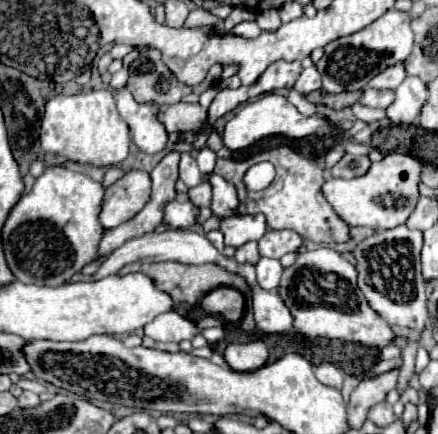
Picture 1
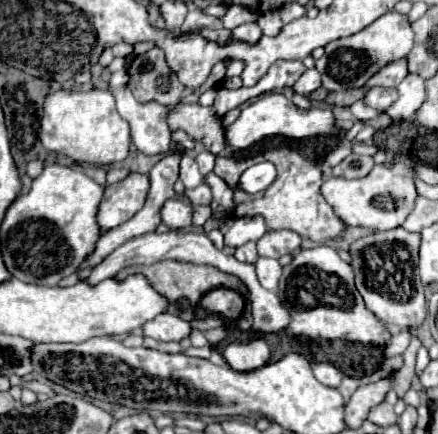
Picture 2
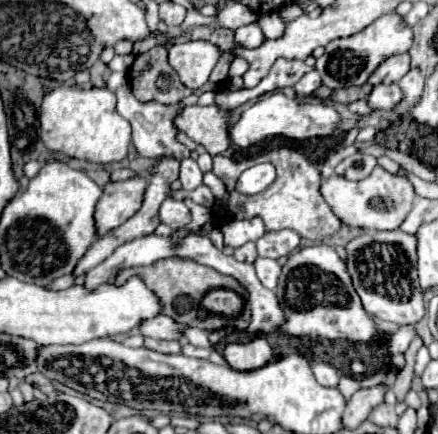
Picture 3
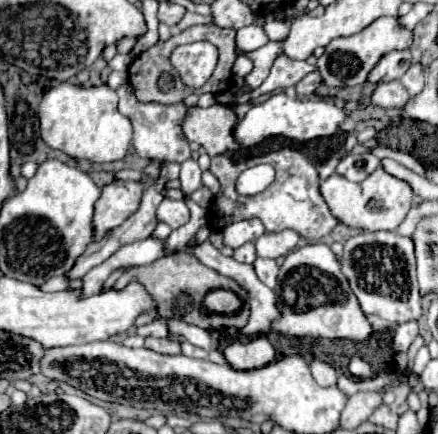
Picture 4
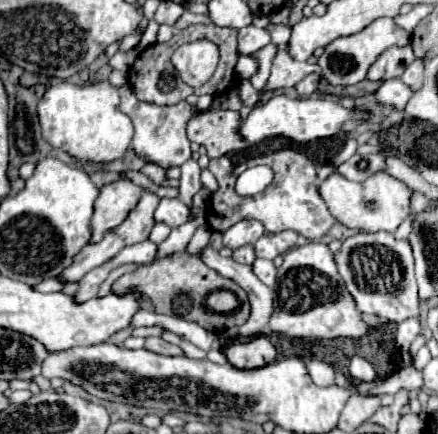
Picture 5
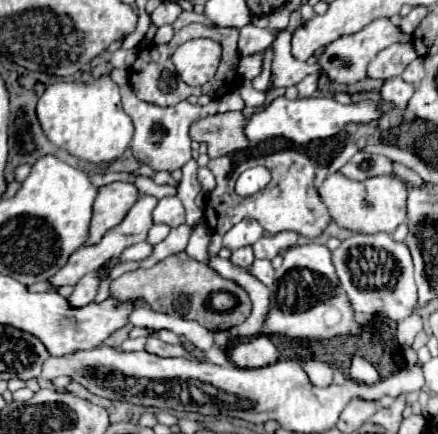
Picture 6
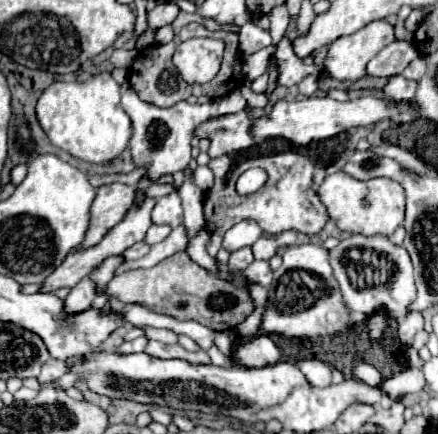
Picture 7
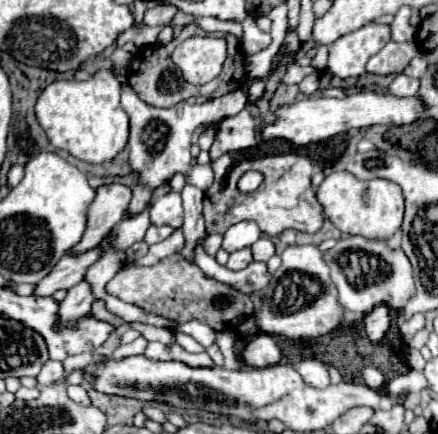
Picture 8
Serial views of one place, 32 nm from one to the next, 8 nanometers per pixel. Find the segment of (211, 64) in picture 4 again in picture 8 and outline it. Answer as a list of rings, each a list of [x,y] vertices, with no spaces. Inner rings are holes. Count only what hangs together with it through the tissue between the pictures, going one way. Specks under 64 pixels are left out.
[[[192,36],[186,50],[174,52],[174,64],[190,84],[206,84],[214,80],[226,60],[226,40],[212,36]]]

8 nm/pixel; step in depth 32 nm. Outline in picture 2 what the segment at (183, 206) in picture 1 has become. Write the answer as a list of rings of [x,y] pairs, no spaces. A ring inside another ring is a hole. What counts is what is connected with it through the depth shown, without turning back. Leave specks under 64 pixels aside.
[[[166,200],[160,210],[162,222],[172,230],[184,230],[192,224],[192,208],[180,200]]]

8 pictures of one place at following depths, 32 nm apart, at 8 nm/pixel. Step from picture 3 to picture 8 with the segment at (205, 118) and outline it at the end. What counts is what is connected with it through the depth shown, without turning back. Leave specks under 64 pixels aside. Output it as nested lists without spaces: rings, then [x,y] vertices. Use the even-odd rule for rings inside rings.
[[[248,110],[238,112],[232,118],[218,122],[218,136],[210,148],[210,158],[216,160],[226,152],[246,150],[258,144],[260,126]]]

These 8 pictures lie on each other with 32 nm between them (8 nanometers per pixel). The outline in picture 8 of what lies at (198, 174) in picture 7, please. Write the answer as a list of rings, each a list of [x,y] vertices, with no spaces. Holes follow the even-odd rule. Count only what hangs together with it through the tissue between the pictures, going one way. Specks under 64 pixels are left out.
[[[124,84],[122,86],[122,108],[130,118],[130,156],[128,156],[128,164],[130,170],[136,174],[136,182],[132,186],[132,202],[126,210],[126,216],[136,216],[136,212],[144,212],[144,208],[150,206],[152,202],[152,194],[158,186],[168,184],[168,180],[176,174],[182,172],[188,184],[194,184],[196,188],[200,188],[202,192],[206,192],[212,186],[214,180],[214,172],[210,168],[210,164],[192,164],[192,156],[190,156],[190,138],[192,132],[198,124],[206,122],[206,120],[224,120],[228,116],[238,114],[246,104],[246,94],[242,90],[234,90],[226,96],[208,100],[204,104],[188,104],[188,102],[180,102],[172,108],[154,108],[148,106],[146,102],[142,102],[136,92]]]

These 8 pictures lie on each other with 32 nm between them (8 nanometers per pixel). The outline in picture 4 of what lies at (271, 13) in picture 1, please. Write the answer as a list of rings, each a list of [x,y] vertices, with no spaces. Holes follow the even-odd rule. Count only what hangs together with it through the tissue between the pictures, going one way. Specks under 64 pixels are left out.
[[[266,16],[264,30],[266,30],[266,34],[268,34],[272,40],[278,40],[278,42],[280,42],[280,40],[286,40],[286,36],[288,36],[288,24],[276,20],[274,16]]]

